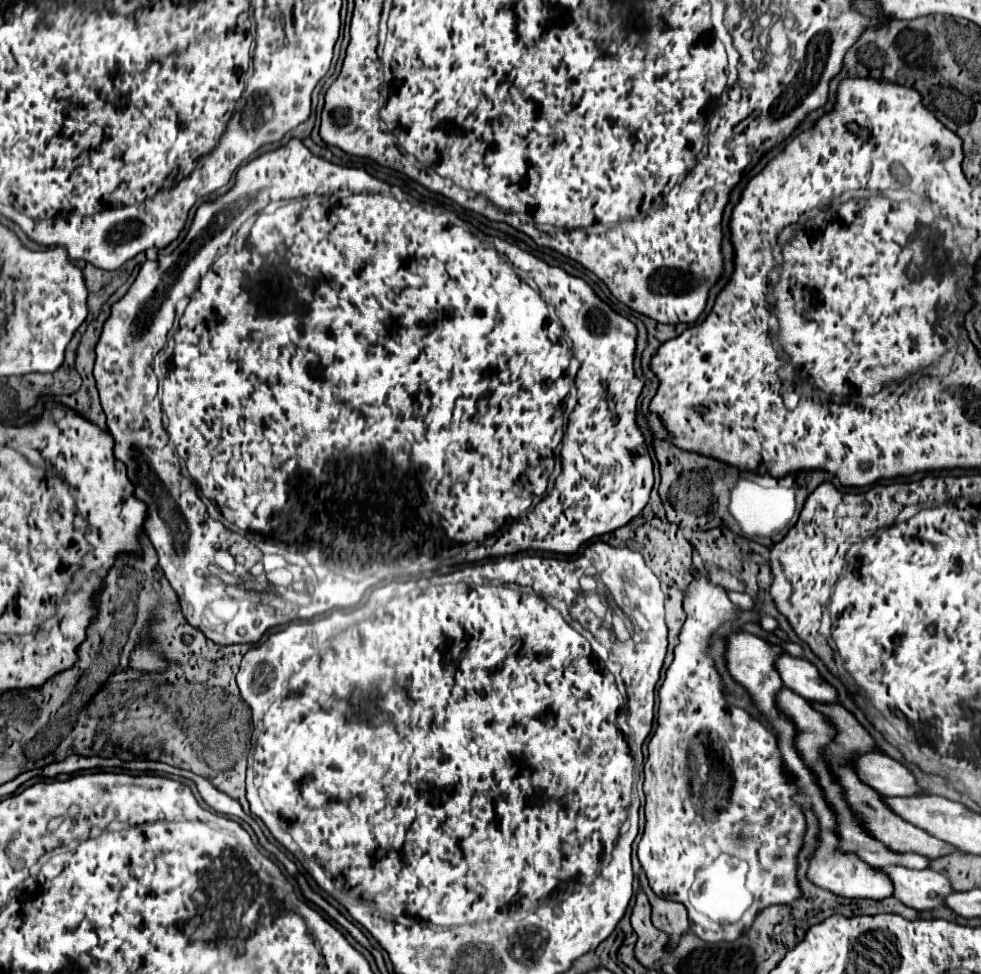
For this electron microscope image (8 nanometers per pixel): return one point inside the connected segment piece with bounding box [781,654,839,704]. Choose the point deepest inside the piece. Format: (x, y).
(801, 676)

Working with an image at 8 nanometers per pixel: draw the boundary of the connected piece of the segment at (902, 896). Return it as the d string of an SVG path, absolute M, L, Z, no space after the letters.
M887 866L887 874L897 886L895 898L915 910L935 910L945 906L945 898L953 894L949 878L937 870L911 870L905 866Z

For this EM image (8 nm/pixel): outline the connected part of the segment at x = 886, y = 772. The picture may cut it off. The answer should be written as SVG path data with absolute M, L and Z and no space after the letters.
M869 752L857 760L857 772L869 786L873 786L883 796L919 796L923 788L919 786L915 774L909 766L889 758L887 754Z

